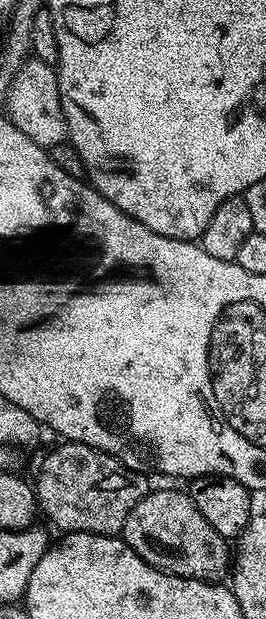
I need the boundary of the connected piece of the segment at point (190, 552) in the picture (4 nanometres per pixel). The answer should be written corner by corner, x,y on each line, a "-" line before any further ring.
154,488
127,515
120,536
148,565
162,569
164,573
190,577
214,583
231,569
231,545
207,519
203,519
199,507
189,498
188,492
177,489

